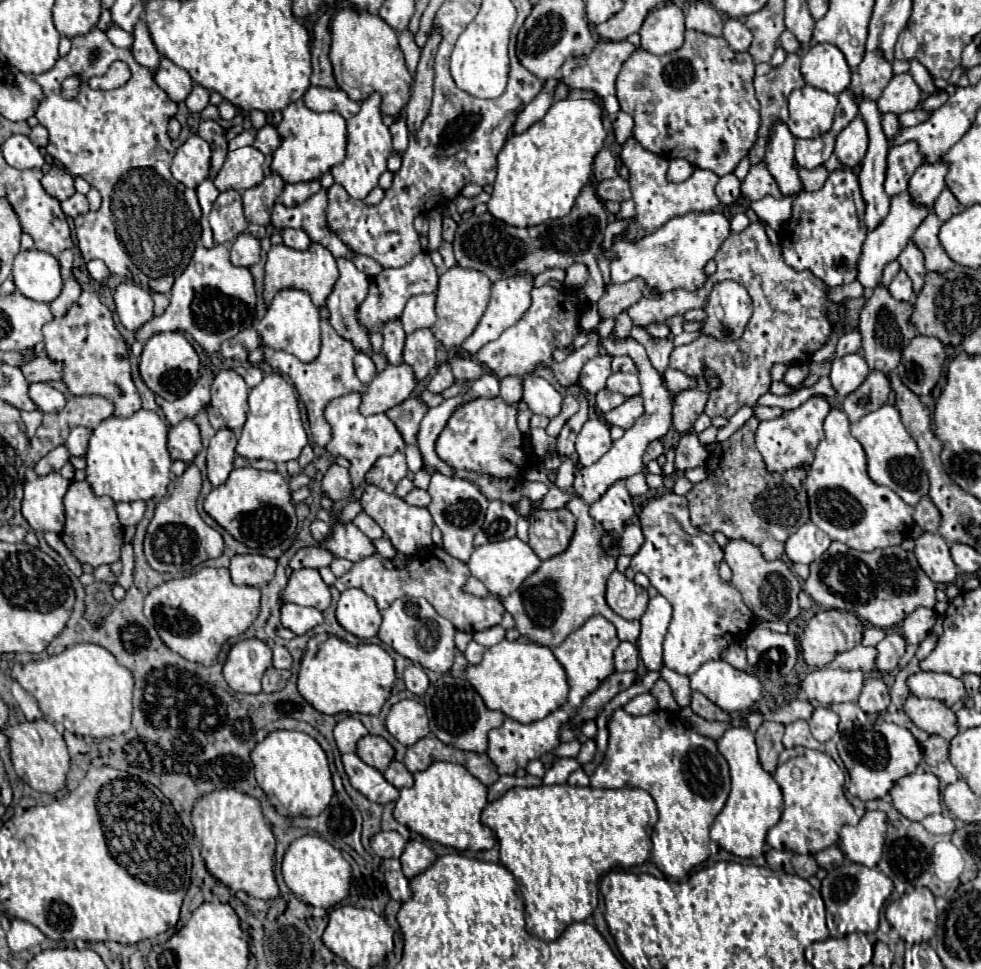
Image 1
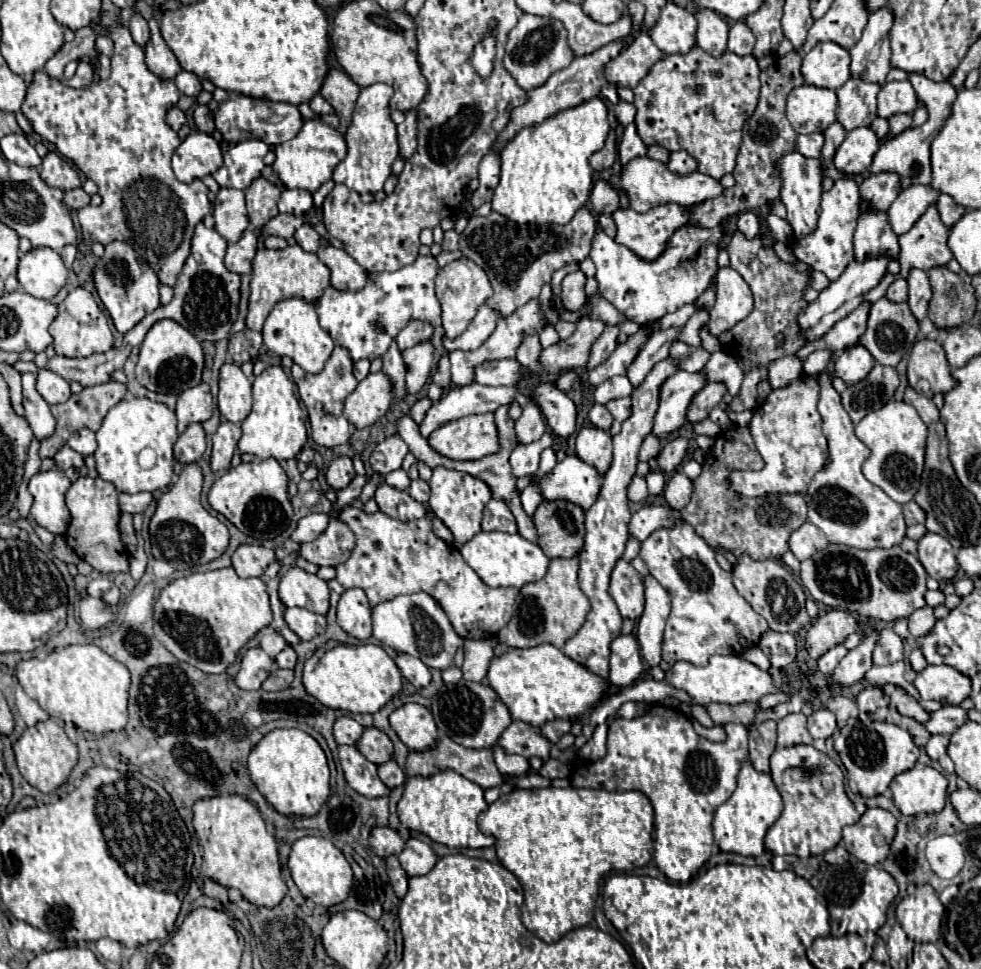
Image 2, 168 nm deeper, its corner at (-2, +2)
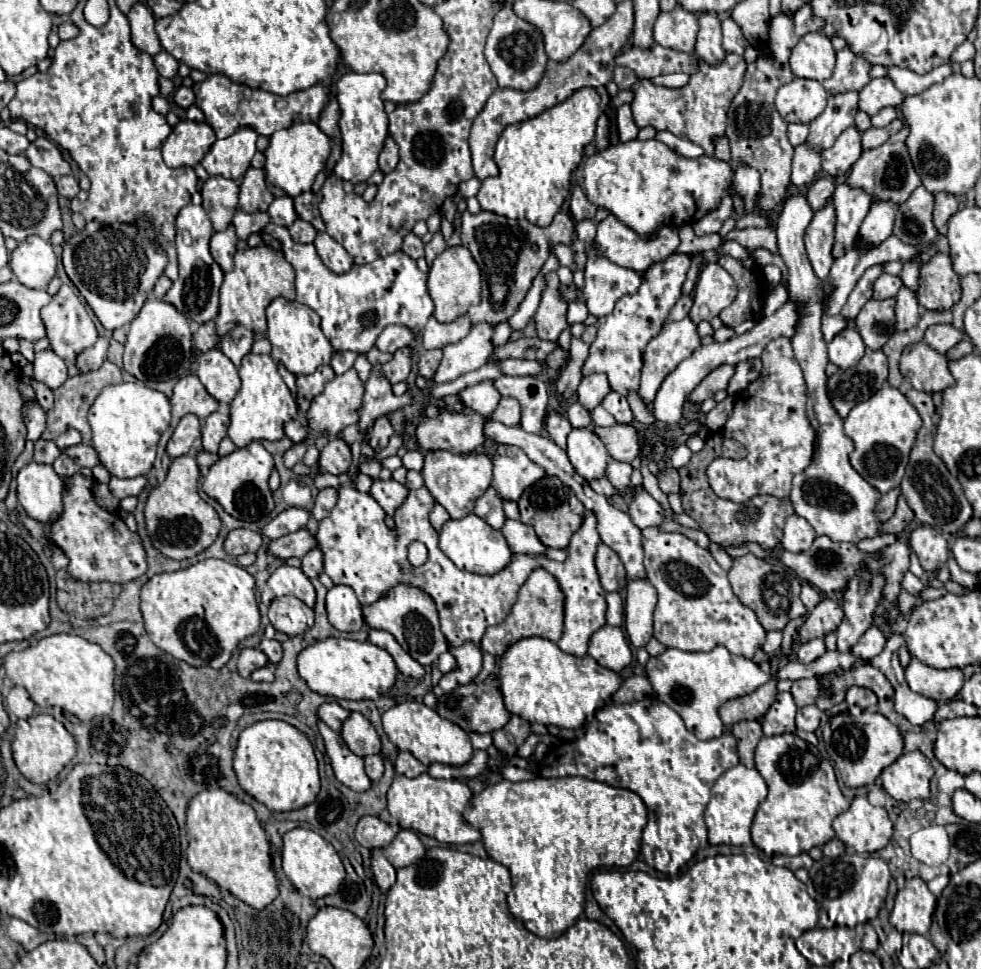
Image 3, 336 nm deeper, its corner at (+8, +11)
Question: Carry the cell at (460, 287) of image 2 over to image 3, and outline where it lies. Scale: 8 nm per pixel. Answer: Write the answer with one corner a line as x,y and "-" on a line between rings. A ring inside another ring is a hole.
457,245
457,247
447,247
441,255
437,255
429,271
427,287
435,303
433,315
441,323
455,321
457,317
465,315
471,305
477,305
481,301
481,271
479,271
479,265
473,261
469,249
465,249
463,245

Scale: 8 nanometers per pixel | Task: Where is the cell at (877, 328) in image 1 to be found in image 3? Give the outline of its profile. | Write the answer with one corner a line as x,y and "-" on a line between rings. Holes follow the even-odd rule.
895,299
867,301
855,323
869,349
881,349
895,333

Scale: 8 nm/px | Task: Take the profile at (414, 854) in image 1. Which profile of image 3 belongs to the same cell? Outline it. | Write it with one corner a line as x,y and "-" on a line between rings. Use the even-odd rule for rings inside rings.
401,829
391,845
385,847
385,857
393,867
407,867
425,855
425,847
415,831

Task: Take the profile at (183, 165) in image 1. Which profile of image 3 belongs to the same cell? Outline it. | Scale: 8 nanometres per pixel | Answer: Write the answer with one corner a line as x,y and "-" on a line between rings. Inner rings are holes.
181,121
173,127
171,135
163,143
163,159
169,167
197,165
215,143
211,125
197,121

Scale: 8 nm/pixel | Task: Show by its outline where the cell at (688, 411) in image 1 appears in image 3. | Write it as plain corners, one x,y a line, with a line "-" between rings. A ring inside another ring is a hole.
719,365
717,369
713,369
713,371
695,387
695,391
689,395
689,401
691,401
691,403
701,403
701,401
713,397
717,391
727,389
729,379
733,377
733,373
735,373
735,365

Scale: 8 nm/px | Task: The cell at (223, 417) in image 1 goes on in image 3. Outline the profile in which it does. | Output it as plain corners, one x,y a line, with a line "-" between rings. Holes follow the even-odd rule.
209,349
197,357
197,377
205,385
211,397
219,403
231,403
241,387
237,367
221,353
221,349

